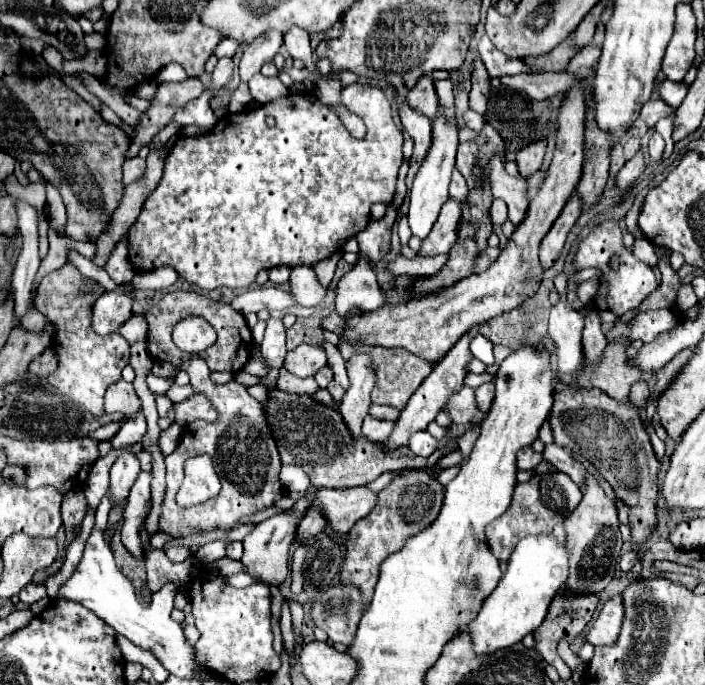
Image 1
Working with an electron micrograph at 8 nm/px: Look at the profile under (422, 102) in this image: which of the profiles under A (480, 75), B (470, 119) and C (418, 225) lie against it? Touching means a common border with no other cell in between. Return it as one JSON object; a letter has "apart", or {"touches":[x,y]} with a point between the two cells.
{"A":"apart","B":"apart","C":{"touches":[436,114]}}

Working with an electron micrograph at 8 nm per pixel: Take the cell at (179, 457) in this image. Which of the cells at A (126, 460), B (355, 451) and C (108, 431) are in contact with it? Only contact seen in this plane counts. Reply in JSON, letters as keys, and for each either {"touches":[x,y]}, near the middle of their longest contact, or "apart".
{"A":"apart","B":{"touches":[270,434]},"C":"apart"}

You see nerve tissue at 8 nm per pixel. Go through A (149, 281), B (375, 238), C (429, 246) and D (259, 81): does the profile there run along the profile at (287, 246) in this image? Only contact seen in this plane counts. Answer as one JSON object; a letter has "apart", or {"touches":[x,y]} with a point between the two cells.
{"A":{"touches":[164,265]},"B":{"touches":[363,230]},"C":"apart","D":{"touches":[276,98]}}

